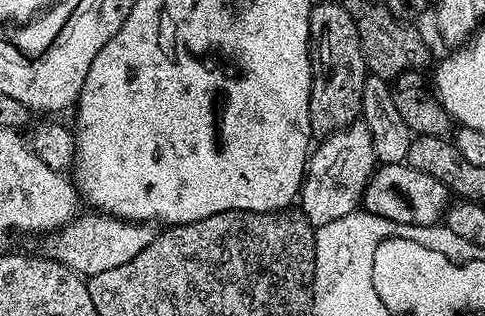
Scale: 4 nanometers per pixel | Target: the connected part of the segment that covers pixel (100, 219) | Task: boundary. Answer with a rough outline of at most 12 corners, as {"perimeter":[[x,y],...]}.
{"perimeter":[[78,214],[44,254],[82,277],[127,265],[159,233],[152,221]]}

